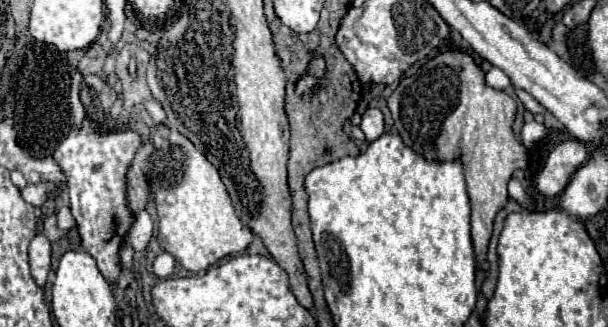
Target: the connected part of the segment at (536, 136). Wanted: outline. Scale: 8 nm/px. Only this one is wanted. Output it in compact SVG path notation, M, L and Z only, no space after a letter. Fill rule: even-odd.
M530 120L524 124L522 132L520 132L520 138L522 138L522 144L526 148L530 148L534 142L538 142L542 136L546 134L546 128L542 124L538 124L536 120Z

